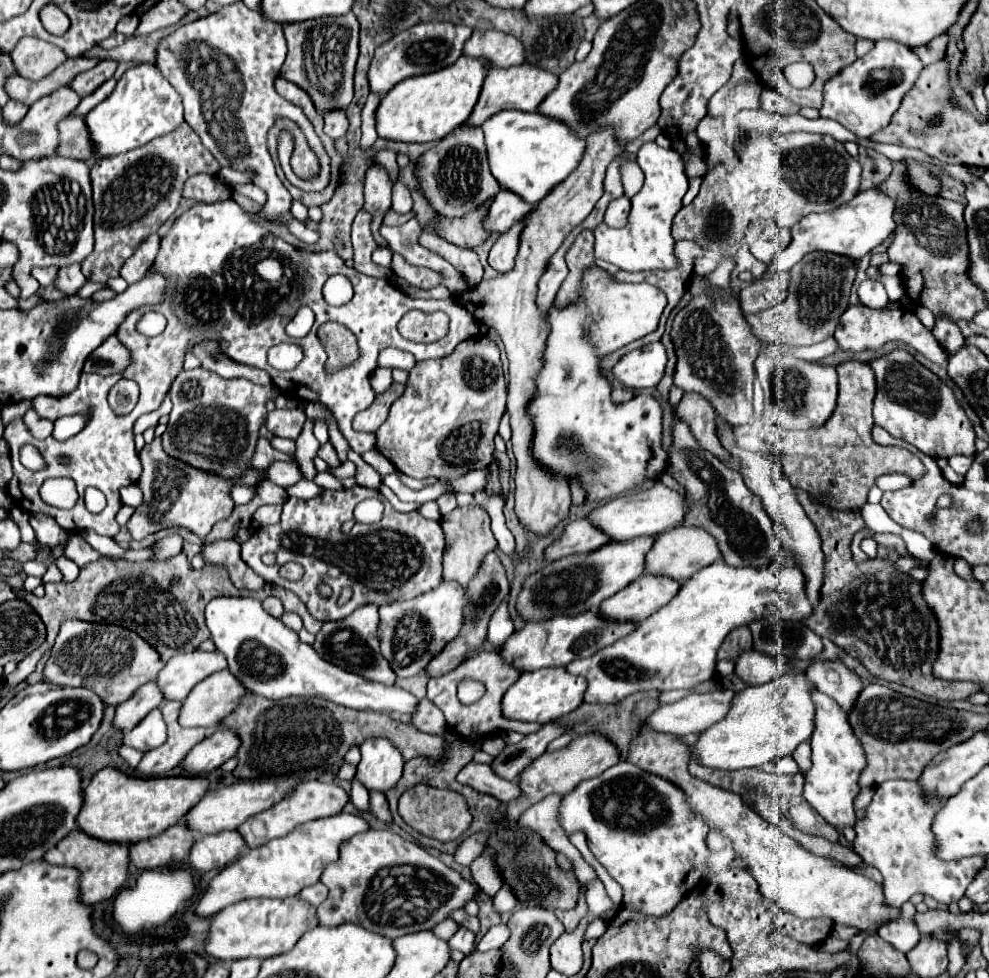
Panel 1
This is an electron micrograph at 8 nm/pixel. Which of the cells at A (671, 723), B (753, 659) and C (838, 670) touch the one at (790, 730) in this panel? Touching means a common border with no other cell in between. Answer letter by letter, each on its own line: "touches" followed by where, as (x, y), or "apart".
A: touches (721, 718)
B: touches (766, 682)
C: touches (810, 680)

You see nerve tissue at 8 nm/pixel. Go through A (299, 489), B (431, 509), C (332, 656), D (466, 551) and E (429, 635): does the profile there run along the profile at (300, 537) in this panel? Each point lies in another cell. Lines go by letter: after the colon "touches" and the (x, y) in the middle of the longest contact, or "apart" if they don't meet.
A: touches (303, 498)
B: touches (426, 517)
C: touches (351, 612)
D: touches (443, 549)
E: touches (411, 598)

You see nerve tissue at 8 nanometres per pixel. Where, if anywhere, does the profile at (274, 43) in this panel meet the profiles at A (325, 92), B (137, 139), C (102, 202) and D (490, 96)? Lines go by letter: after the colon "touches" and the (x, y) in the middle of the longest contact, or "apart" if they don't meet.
A: touches (286, 48)
B: touches (173, 87)
C: touches (202, 143)
D: apart

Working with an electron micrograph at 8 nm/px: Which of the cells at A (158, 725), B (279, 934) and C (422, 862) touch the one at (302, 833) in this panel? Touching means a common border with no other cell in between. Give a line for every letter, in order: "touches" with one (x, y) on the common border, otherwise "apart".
A: apart
B: touches (253, 898)
C: touches (338, 849)

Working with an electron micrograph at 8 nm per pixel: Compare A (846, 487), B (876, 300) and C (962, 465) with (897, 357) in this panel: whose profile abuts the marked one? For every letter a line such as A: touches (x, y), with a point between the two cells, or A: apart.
A: touches (875, 394)
B: apart
C: touches (961, 454)

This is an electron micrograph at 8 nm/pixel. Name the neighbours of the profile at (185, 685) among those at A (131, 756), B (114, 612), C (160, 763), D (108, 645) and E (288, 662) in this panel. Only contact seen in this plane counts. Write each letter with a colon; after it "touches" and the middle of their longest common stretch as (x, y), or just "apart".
A: apart
B: touches (180, 653)
C: touches (173, 700)
D: touches (158, 672)
E: touches (224, 657)

